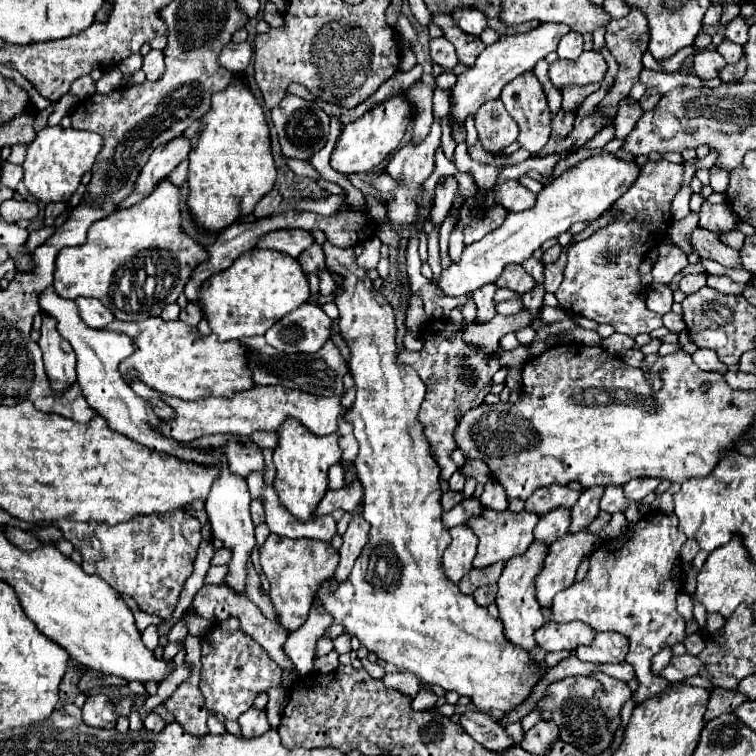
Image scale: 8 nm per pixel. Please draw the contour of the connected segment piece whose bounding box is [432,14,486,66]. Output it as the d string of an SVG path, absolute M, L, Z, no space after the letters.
M432 14L432 24L442 28L444 36L454 44L458 60L466 66L472 66L478 54L486 48L478 36L464 34L456 24L452 24L452 14Z

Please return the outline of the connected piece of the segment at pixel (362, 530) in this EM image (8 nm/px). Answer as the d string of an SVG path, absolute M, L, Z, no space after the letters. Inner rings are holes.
M362 514L352 516L352 520L348 524L348 530L346 530L344 538L342 538L344 544L340 548L340 566L336 570L338 580L348 578L348 574L350 574L350 570L354 566L354 560L358 558L358 554L362 552L362 548L368 542L368 534L370 534L370 526L364 520L364 516Z

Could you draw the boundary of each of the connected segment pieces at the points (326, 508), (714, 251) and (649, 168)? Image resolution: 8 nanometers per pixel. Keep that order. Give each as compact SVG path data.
M356 478L356 482L350 482L340 490L328 490L326 496L322 498L322 502L318 504L316 518L330 514L336 508L352 512L362 504L362 498L364 498L364 486L362 486L362 482L358 482L358 478Z
M696 226L690 234L690 246L702 256L702 258L710 258L720 262L726 268L738 268L740 266L740 258L736 254L736 250L732 250L730 246L726 246L724 242L720 242L710 230L704 230L700 226Z
M664 158L648 162L628 192L614 202L614 208L618 210L616 222L590 238L568 246L564 280L556 290L556 298L564 310L582 314L598 324L612 324L616 332L632 338L644 332L650 334L662 326L662 316L646 308L636 270L644 256L660 244L662 230L670 224L670 202L680 190L682 176L682 164L674 164Z

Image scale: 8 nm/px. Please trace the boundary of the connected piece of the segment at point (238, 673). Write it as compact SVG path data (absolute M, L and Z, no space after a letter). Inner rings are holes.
M236 618L216 622L206 636L202 636L202 674L200 690L208 710L222 714L226 720L238 720L246 712L256 694L282 682L282 668L264 652L264 648L248 638L238 626Z

